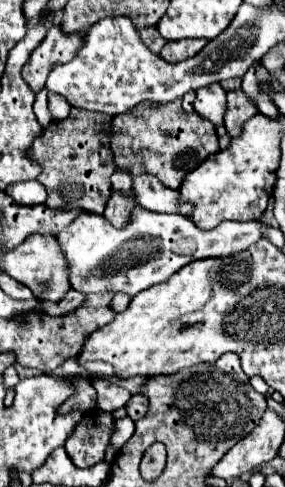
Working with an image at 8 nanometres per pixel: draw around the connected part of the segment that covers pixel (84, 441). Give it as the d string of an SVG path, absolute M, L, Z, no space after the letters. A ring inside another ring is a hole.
M93 410L83 416L75 432L65 444L65 450L77 468L91 468L103 460L113 430L111 414Z

